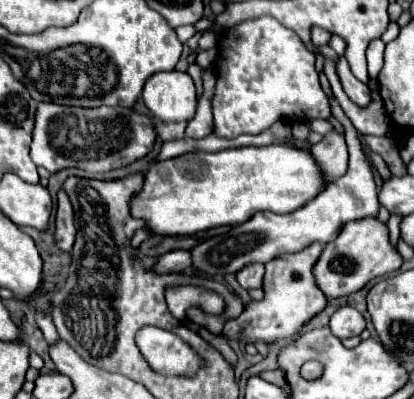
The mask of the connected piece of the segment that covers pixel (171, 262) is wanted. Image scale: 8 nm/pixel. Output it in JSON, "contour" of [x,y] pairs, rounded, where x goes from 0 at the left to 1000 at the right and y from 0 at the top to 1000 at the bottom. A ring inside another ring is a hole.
{"contour":[[[415,629],[415,634],[401,634],[401,639],[382,644],[382,654],[372,659],[367,679],[372,684],[435,684],[449,669],[459,669],[454,639],[459,639],[459,629]]]}

